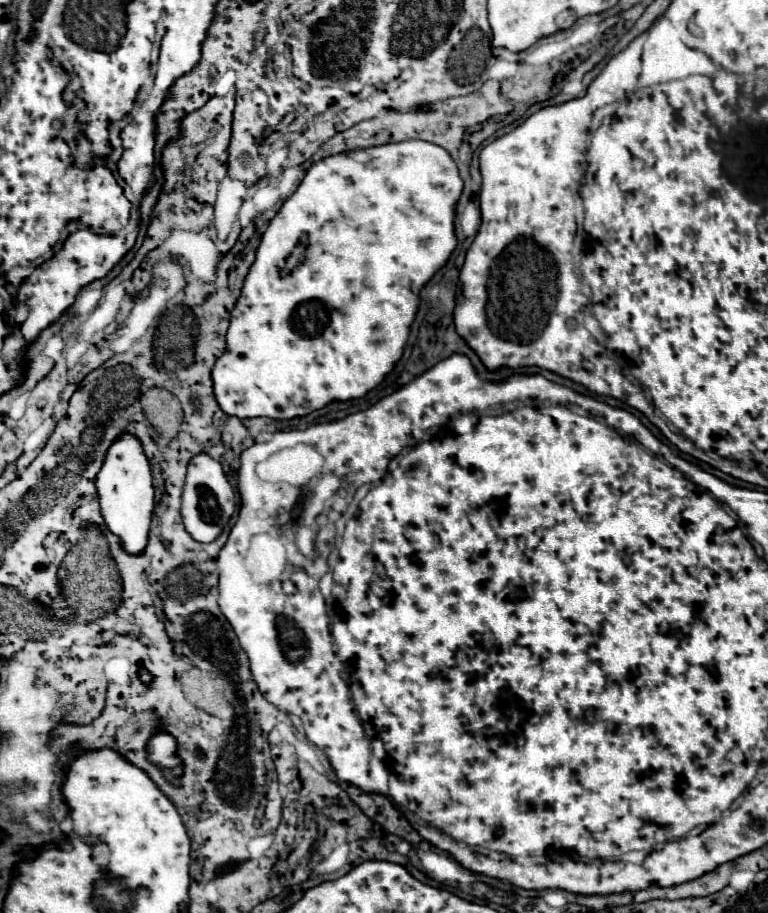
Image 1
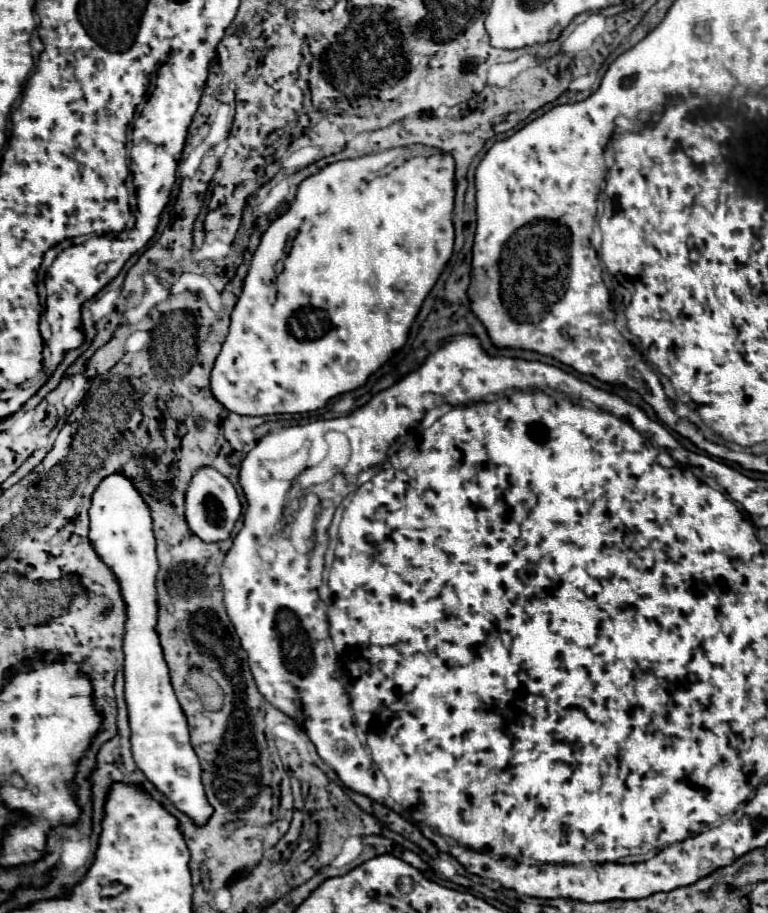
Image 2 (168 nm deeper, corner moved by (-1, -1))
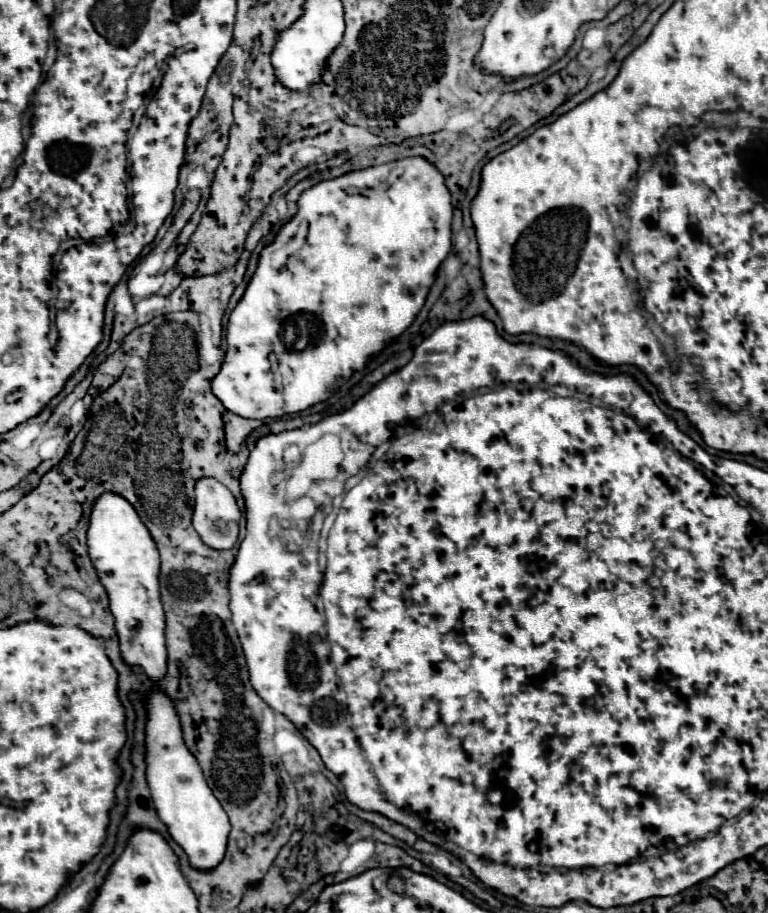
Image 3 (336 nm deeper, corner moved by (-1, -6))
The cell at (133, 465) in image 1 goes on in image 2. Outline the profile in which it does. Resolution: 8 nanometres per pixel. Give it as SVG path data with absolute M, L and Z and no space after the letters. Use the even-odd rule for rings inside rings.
M109 474L93 492L91 502L91 544L95 552L109 564L121 584L121 594L127 604L125 626L125 698L131 724L131 746L135 764L143 774L187 816L205 824L209 818L209 802L201 784L201 768L197 754L191 748L185 714L175 698L169 682L169 670L163 660L159 638L155 632L157 622L157 556L155 538L151 528L151 512L133 482L121 474Z

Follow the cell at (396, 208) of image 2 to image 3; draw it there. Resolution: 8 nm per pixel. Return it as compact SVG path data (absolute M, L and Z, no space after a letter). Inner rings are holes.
M409 157L409 159L401 159L401 161L393 161L393 163L385 163L385 165L379 165L379 167L369 167L369 169L365 169L365 171L353 171L353 173L347 173L347 175L343 175L343 177L337 177L337 179L331 179L331 181L323 181L323 183L319 183L319 185L315 185L315 187L311 187L311 189L307 189L303 195L301 195L301 199L299 199L299 211L297 211L297 215L287 223L287 225L283 225L283 229L277 233L277 237L275 237L275 241L273 241L273 245L269 245L267 249L263 249L261 251L261 257L259 257L259 265L257 265L257 271L255 271L255 275L253 275L253 279L249 281L249 285L247 285L247 289L245 289L245 295L241 297L241 301L237 303L237 307L231 311L231 315L229 315L229 321L227 325L227 353L225 353L225 359L223 359L223 367L221 367L221 371L219 371L219 375L213 379L213 395L231 411L231 413L237 413L239 417L249 417L249 419L265 419L265 417L279 417L279 415L285 415L285 413L297 413L297 411L303 411L303 409L307 409L307 407L311 407L311 405L315 405L315 403L321 403L321 401L325 401L327 397L329 397L329 393L327 393L327 387L335 381L335 379L339 379L339 377L343 377L343 379L347 379L347 377L351 377L351 373L353 371L361 371L363 367L365 367L365 363L367 363L367 359L371 357L371 355L377 355L391 339L395 339L397 335L401 335L411 323L413 323L413 319L415 319L415 315L419 313L419 309L423 307L423 303L425 303L425 297L427 297L427 293L429 293L429 287L433 285L433 277L435 277L435 271L437 271L437 267L441 265L441 261L447 257L447 253L451 251L451 215L453 215L453 205L451 205L451 197L449 197L449 191L445 189L445 179L441 177L441 173L437 173L437 169L433 169L433 165L429 165L429 161L421 161L421 157ZM369 169L387 169L387 173L385 171L379 171L379 175L375 173L375 175L369 175ZM303 225L307 225L307 233L303 235L303 239L305 239L305 243L295 251L295 253L291 253L289 255L289 259L287 259L287 267L281 267L281 269L277 269L277 267L273 267L273 251L279 251L279 249L283 249L285 245L289 245L295 237L299 237L299 231L303 229Z

